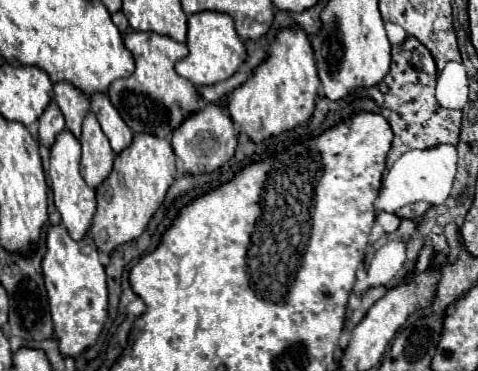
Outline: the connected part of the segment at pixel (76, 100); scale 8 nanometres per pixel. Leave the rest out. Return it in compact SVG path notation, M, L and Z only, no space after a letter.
M56 82L54 100L66 118L66 128L72 130L72 134L78 138L82 120L90 110L90 98L70 82Z

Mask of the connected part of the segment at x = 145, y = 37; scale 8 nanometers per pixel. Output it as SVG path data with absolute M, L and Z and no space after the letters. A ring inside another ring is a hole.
M130 32L124 38L124 46L132 52L134 62L136 62L136 70L128 78L114 80L108 86L106 94L108 94L110 102L112 102L112 106L120 112L120 116L124 118L124 122L134 132L148 132L148 134L156 134L156 136L162 136L162 138L170 138L172 130L176 130L176 126L180 126L180 122L190 112L196 112L202 106L202 102L198 98L198 88L192 82L180 78L174 72L174 62L180 60L180 58L184 58L188 54L188 48L186 48L186 44L176 42L170 36L162 36L162 34L156 34L156 32Z

